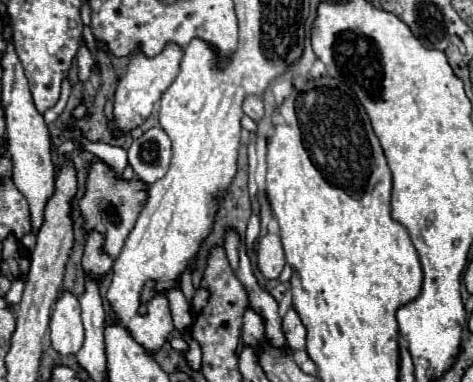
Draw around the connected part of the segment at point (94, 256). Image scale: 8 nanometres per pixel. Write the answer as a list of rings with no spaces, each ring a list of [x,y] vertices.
[[[89,232],[81,264],[83,272],[95,280],[101,280],[111,270],[113,260],[103,252],[103,236],[99,232]]]

